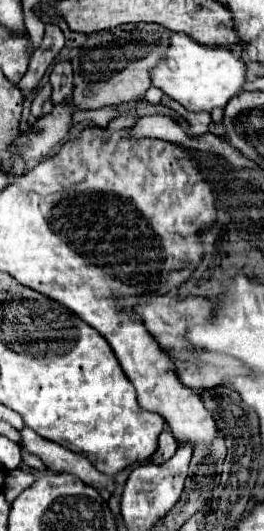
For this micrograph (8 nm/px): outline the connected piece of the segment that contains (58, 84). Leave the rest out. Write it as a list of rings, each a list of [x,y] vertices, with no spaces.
[[[56,63],[50,73],[52,103],[64,103],[72,97],[72,67],[70,63]]]

